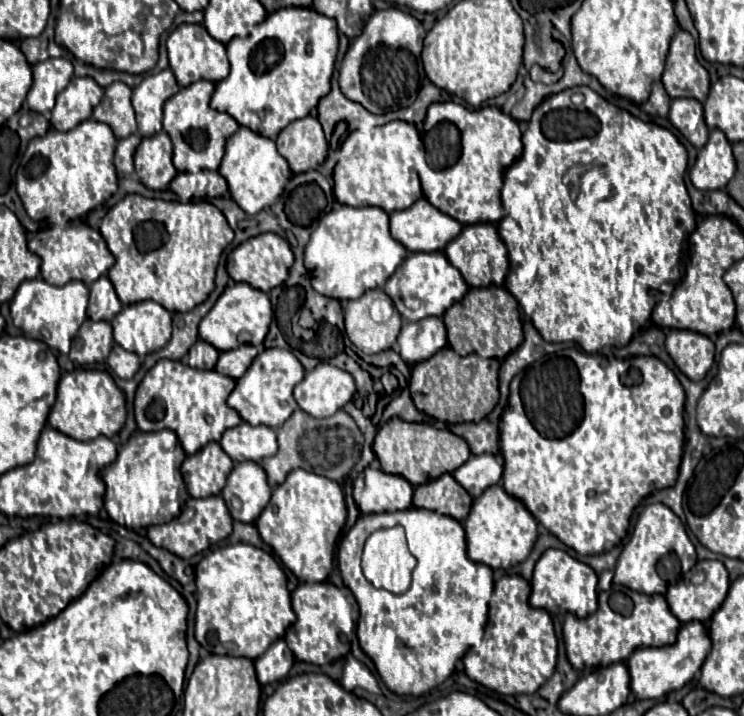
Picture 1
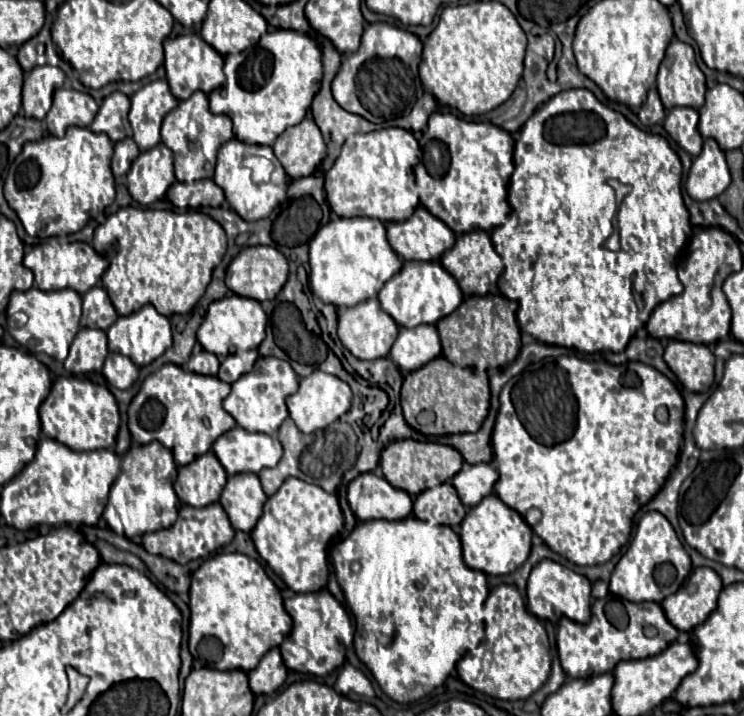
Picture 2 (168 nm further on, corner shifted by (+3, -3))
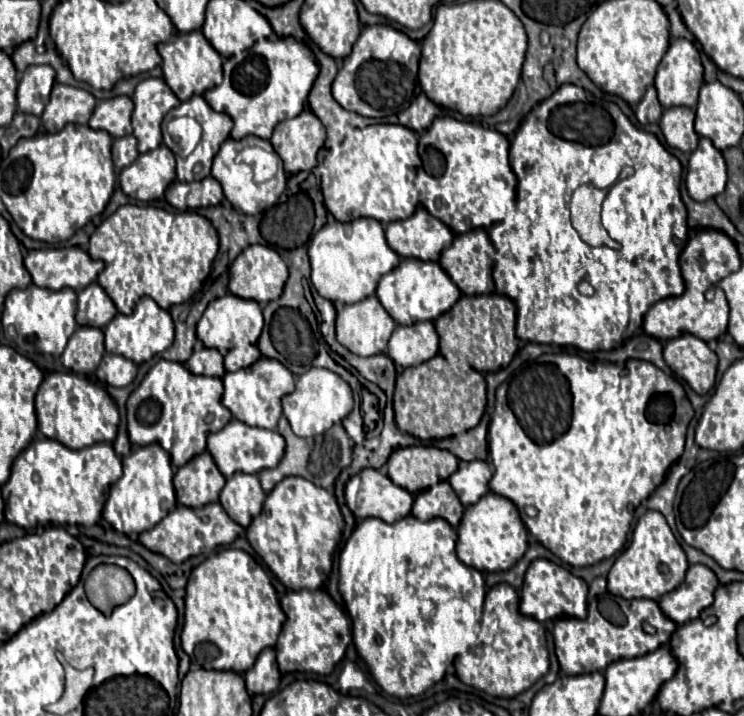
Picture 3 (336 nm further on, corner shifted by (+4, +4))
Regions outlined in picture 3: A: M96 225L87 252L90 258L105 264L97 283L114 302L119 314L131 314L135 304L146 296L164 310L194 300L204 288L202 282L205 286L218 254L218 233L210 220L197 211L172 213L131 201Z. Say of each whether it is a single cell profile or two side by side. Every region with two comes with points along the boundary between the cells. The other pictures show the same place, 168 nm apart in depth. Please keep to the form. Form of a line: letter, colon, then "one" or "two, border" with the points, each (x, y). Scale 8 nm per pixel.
A: one

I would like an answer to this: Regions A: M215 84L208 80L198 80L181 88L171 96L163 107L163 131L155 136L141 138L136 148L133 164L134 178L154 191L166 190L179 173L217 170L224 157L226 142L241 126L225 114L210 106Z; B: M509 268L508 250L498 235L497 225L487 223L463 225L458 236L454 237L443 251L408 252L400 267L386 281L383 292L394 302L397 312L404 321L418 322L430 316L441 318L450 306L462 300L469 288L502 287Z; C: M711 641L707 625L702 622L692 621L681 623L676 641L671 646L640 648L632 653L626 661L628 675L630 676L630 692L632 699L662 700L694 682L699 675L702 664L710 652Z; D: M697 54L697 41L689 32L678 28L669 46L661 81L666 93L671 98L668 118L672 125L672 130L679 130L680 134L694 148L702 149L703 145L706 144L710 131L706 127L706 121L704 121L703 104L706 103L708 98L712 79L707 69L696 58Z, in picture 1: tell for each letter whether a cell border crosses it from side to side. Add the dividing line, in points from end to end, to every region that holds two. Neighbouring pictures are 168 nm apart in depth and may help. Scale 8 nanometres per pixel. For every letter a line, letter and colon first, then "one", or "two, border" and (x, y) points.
A: two, border (162, 131), (169, 137), (172, 144), (172, 163), (178, 173)
B: two, border (443, 251), (446, 258), (461, 273), (462, 278), (469, 287)
C: one
D: two, border (671, 99), (674, 97), (693, 97), (702, 104)

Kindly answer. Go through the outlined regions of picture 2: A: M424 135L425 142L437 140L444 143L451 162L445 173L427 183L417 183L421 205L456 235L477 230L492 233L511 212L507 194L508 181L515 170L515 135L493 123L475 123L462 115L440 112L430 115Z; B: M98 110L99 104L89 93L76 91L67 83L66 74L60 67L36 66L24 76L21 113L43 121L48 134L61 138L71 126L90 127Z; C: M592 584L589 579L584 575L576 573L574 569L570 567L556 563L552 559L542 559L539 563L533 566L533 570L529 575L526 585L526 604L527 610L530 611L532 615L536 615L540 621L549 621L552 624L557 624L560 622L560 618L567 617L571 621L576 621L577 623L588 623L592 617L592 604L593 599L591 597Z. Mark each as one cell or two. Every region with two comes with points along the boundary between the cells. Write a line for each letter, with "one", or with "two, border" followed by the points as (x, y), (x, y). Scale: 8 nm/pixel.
A: one
B: two, border (68, 84), (61, 86), (53, 93), (51, 105), (44, 116), (44, 120)
C: one

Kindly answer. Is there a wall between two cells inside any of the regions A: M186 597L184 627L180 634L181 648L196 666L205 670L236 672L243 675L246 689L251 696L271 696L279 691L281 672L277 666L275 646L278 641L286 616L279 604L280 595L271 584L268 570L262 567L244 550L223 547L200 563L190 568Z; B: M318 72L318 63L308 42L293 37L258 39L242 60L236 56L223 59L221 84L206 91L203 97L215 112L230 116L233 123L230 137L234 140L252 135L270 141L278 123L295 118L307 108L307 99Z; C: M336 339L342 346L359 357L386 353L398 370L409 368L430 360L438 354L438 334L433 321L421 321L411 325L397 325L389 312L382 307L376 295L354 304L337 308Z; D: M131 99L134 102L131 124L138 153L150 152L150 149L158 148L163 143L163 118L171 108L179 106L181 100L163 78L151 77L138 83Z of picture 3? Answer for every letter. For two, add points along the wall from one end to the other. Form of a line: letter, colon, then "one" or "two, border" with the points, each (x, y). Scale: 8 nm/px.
A: two, border (274, 648), (267, 647), (243, 675)
B: one
C: two, border (397, 325), (389, 337), (385, 352)
D: one

